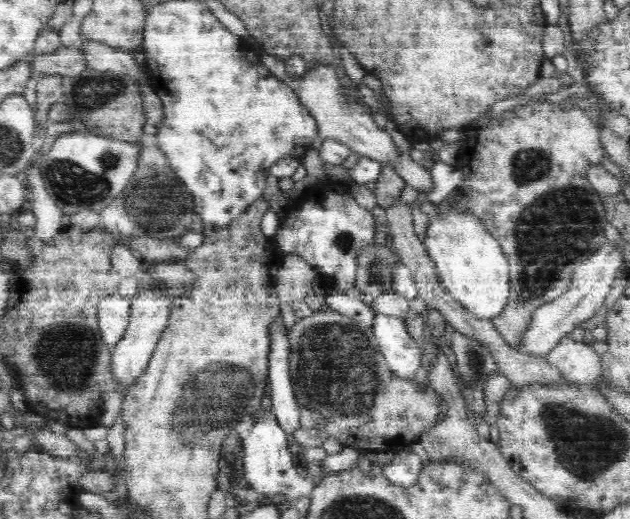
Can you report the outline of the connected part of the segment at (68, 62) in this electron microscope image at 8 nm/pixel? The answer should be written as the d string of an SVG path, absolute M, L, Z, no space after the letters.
M64 48L34 54L30 65L30 81L48 76L86 75L84 54L78 48Z

